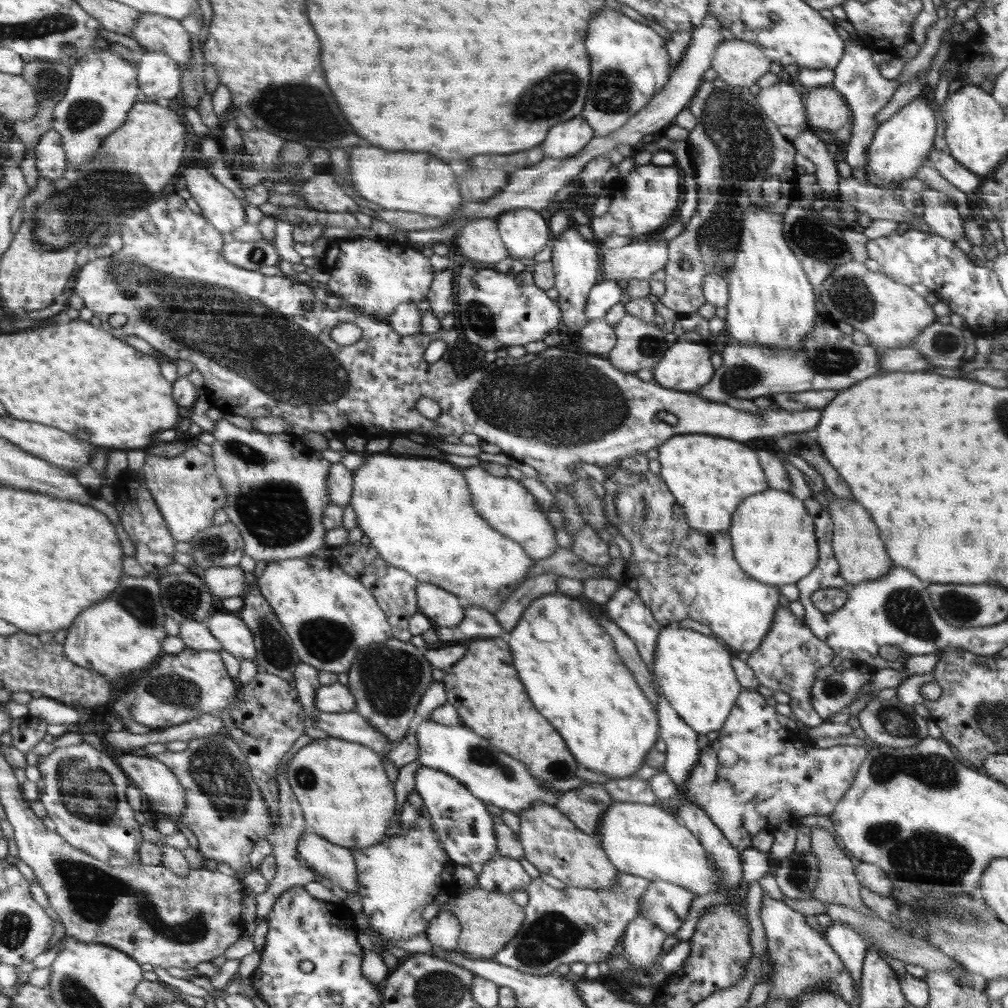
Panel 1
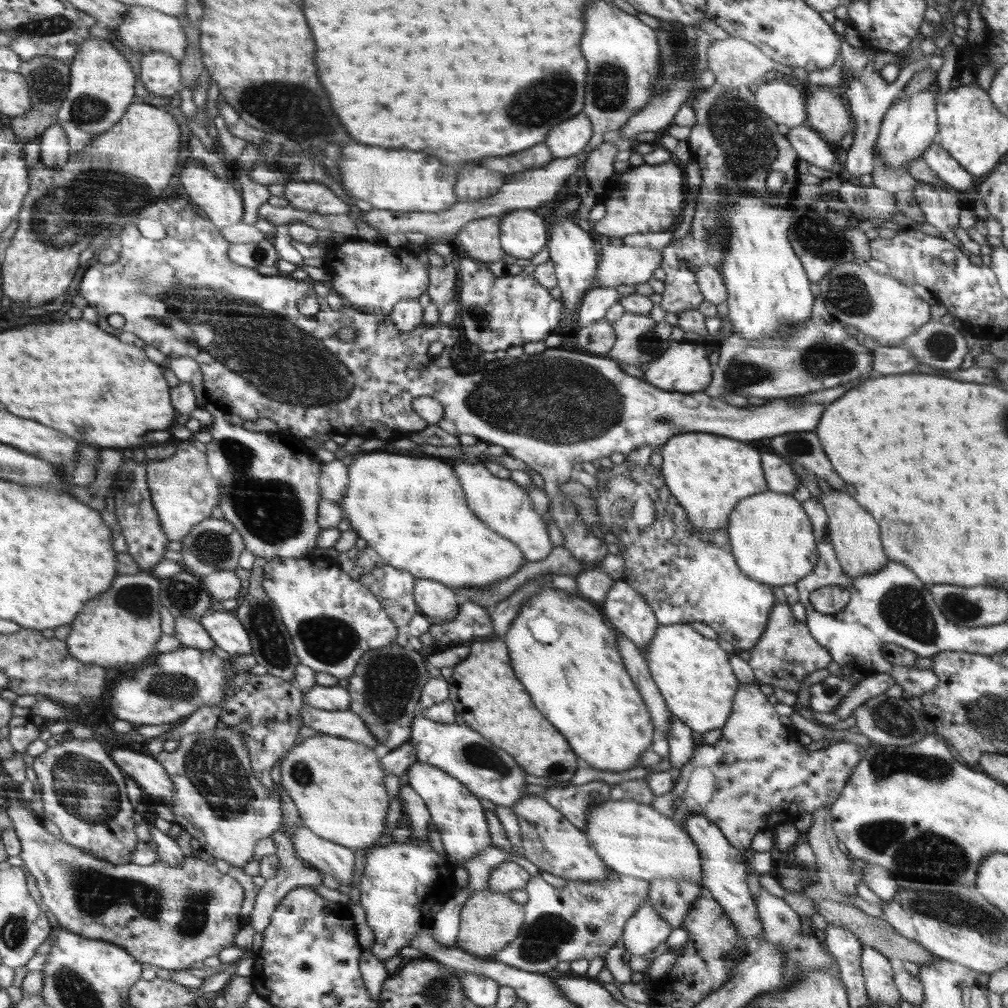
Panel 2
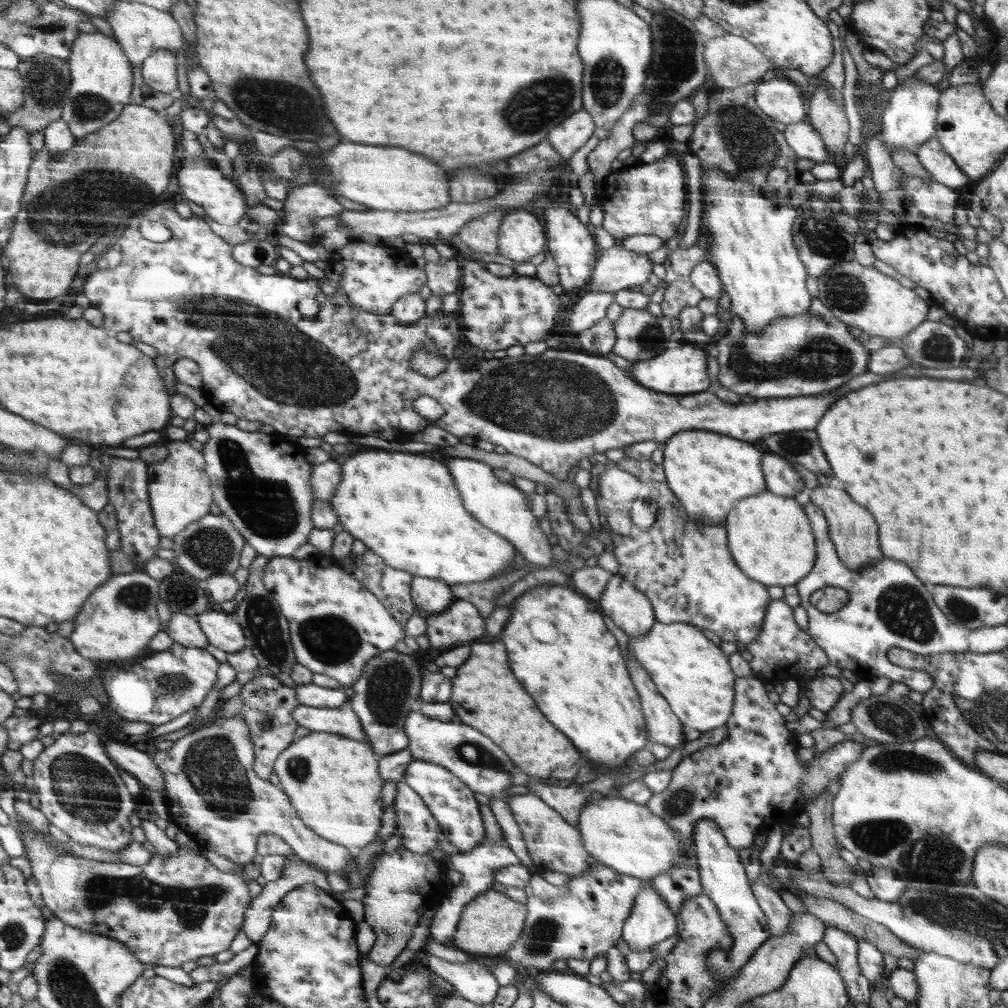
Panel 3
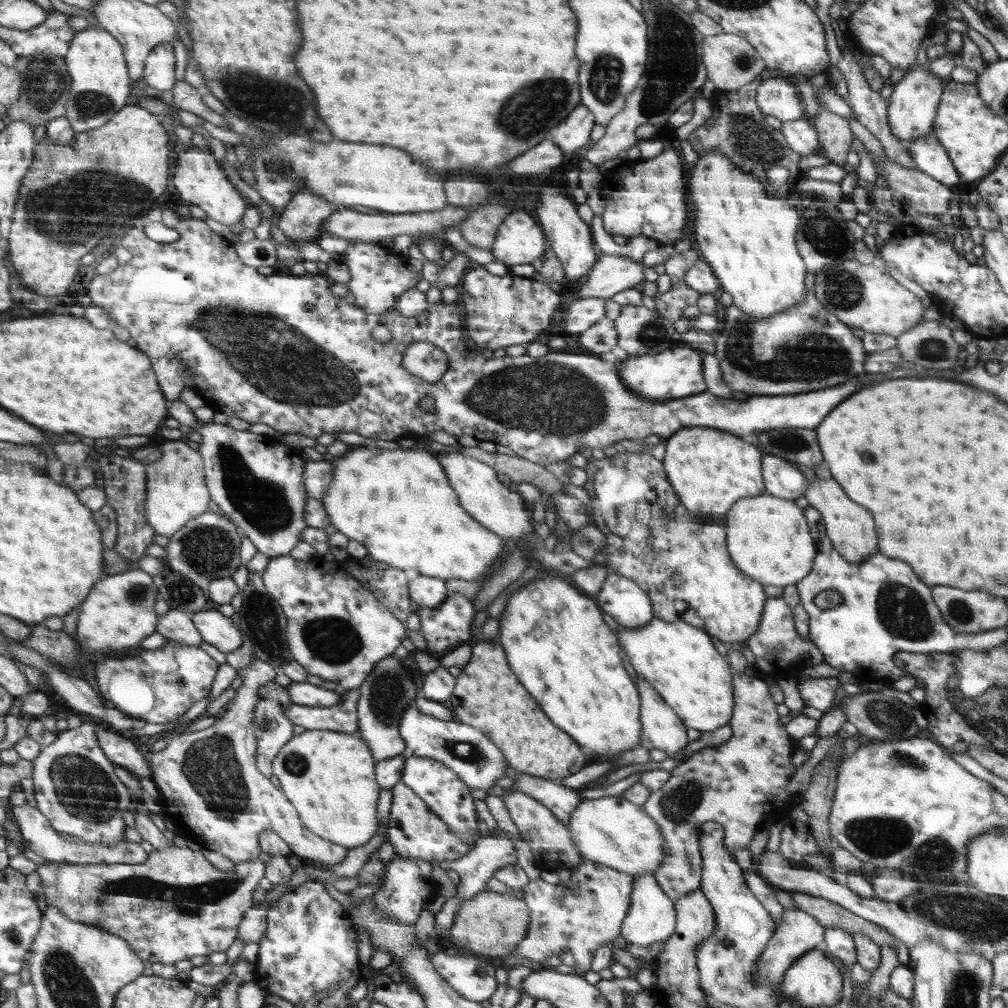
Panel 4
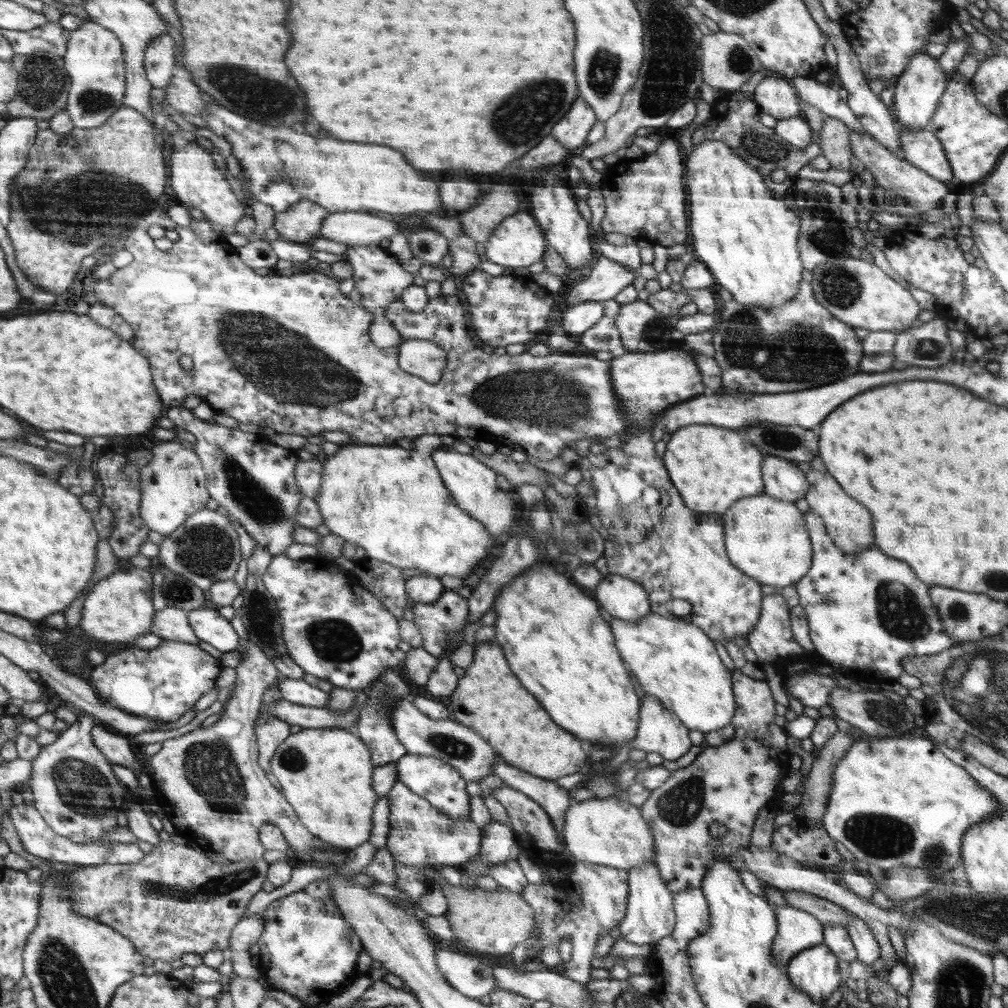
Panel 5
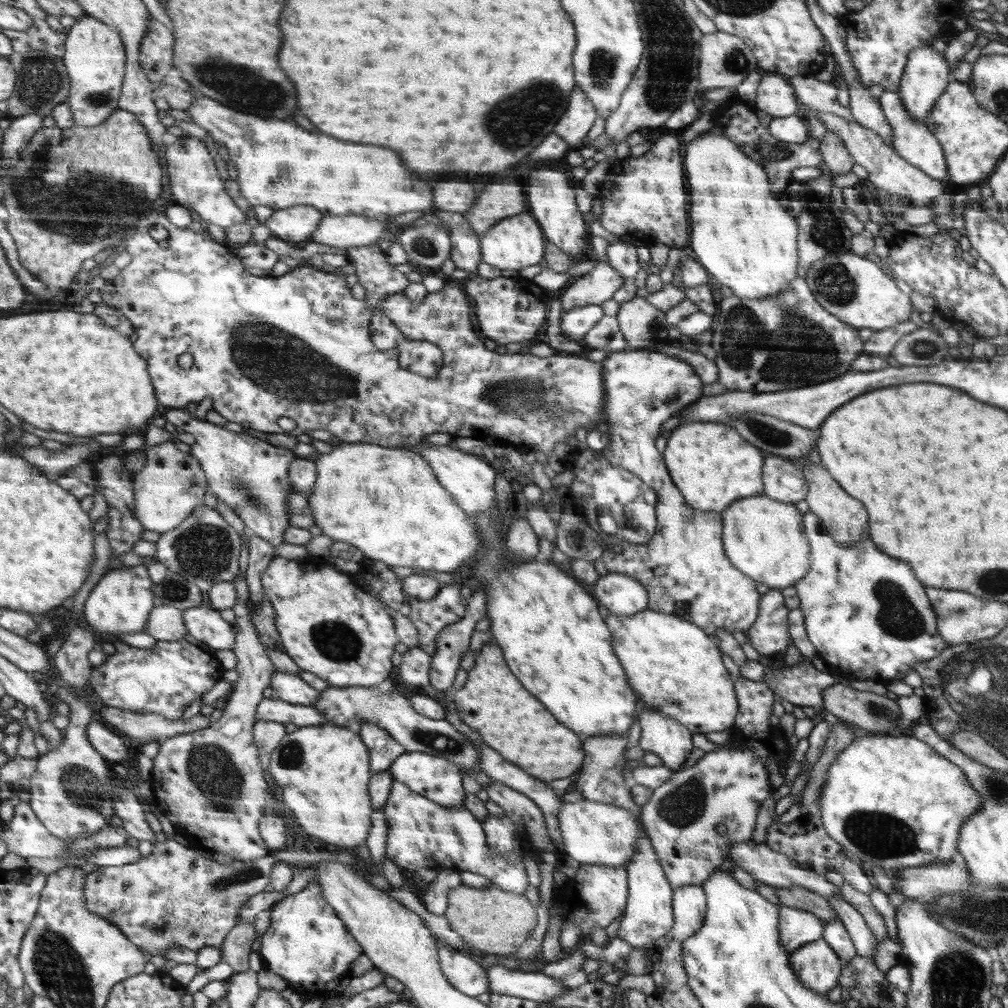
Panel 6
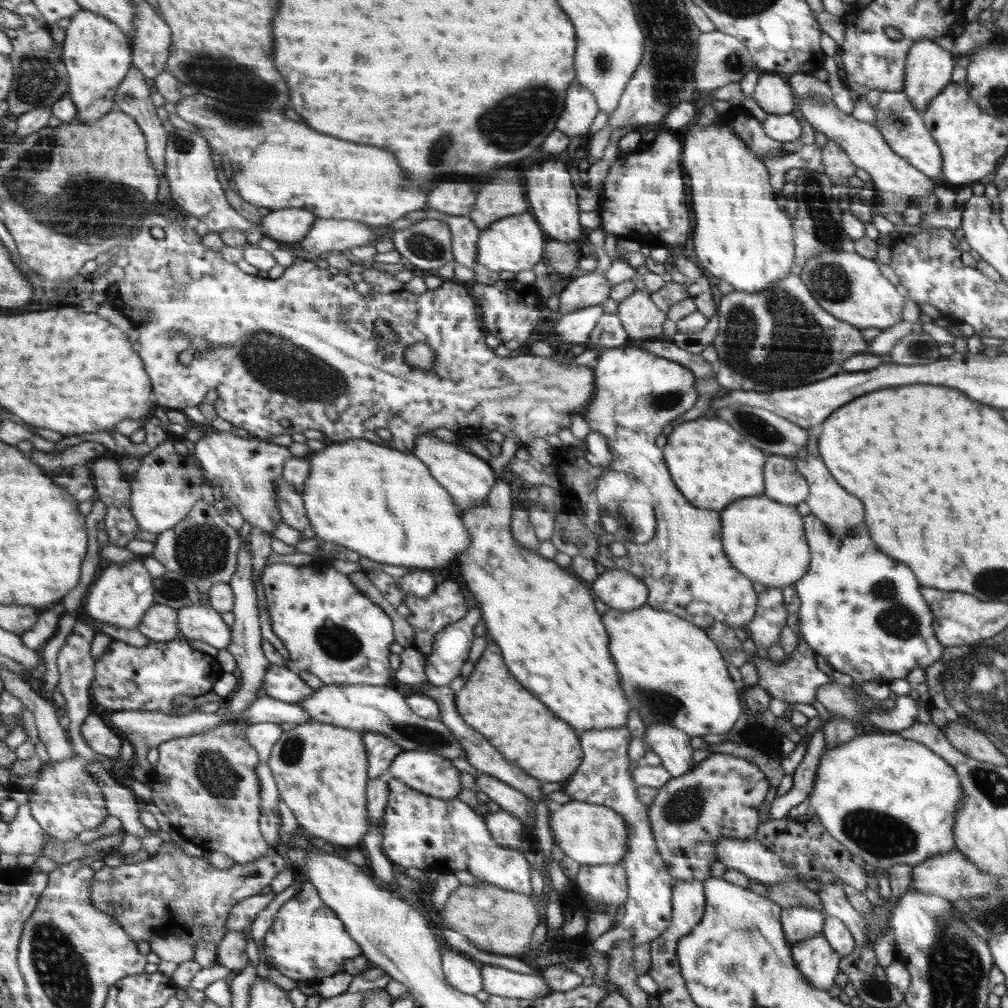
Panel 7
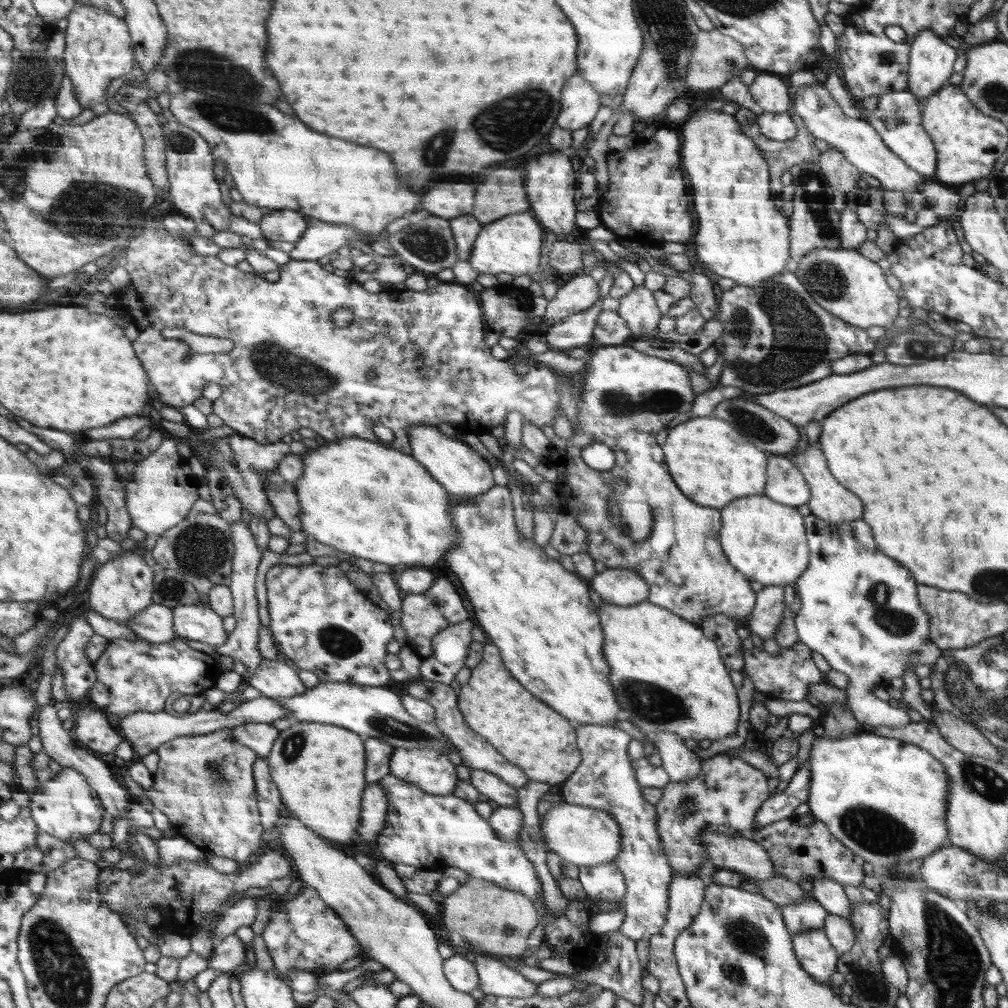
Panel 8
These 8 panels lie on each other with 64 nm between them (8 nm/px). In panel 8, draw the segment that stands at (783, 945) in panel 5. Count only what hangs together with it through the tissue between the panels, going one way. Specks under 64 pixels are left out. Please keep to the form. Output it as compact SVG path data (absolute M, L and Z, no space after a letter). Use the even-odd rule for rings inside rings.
M804 895L800 901L782 907L784 922L792 936L808 931L808 929L822 929L828 916L813 895Z

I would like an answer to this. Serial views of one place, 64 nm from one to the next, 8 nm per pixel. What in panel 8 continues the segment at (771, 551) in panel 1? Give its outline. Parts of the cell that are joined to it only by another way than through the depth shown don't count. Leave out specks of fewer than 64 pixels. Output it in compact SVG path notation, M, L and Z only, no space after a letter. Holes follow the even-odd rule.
M748 495L726 505L719 539L728 562L748 579L765 586L794 583L810 564L810 543L802 514L766 495Z

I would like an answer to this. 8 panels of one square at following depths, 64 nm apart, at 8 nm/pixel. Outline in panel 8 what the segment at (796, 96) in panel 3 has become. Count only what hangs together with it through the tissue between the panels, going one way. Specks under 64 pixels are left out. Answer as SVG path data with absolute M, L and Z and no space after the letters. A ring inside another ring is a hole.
M759 72L749 86L749 93L754 102L770 112L789 112L790 94L788 86L782 82L782 76L774 73Z

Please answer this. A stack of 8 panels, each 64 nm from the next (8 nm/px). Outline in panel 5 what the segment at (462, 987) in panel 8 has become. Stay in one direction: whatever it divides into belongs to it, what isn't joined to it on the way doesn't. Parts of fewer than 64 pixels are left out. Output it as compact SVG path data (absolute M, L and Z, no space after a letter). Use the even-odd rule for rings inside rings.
M443 946L436 954L436 961L447 981L468 998L480 999L496 988L493 976L495 962L490 957L479 960Z

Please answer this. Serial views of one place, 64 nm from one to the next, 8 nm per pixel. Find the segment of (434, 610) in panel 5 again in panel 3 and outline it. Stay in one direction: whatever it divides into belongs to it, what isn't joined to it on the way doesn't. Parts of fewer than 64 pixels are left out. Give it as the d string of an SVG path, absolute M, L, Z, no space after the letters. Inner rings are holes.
M454 598L444 612L426 614L426 636L432 648L455 648L487 633L486 618L466 599Z

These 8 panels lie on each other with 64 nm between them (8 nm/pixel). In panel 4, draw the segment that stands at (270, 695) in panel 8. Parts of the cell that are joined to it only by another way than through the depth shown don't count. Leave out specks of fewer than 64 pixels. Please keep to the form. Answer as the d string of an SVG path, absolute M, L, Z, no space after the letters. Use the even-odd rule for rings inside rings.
M308 681L292 682L285 687L293 704L308 707L332 707L340 705L342 696L339 690L330 691L323 687L312 686Z

